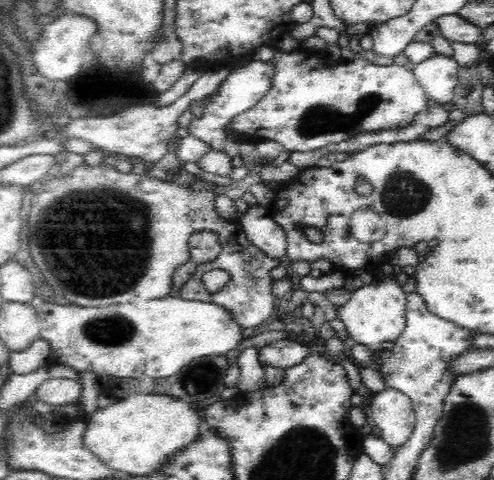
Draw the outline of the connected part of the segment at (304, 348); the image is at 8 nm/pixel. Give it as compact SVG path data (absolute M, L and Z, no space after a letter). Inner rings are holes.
M281 339L260 348L259 361L262 366L274 366L283 370L301 364L305 358L319 351L317 344L302 345Z

